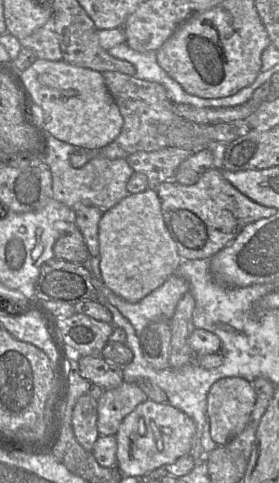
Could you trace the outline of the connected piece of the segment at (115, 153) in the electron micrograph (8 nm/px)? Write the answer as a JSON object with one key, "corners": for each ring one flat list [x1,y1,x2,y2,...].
{"corners":[[104,72,102,75,123,118,122,130,109,145,99,150,80,148,70,155,70,164,74,168,80,168,95,156,126,159,138,151,151,152,170,147,168,138,166,138,166,130,171,122,181,117,172,112,173,102,168,98,166,89,158,83,137,79,120,72]]}

